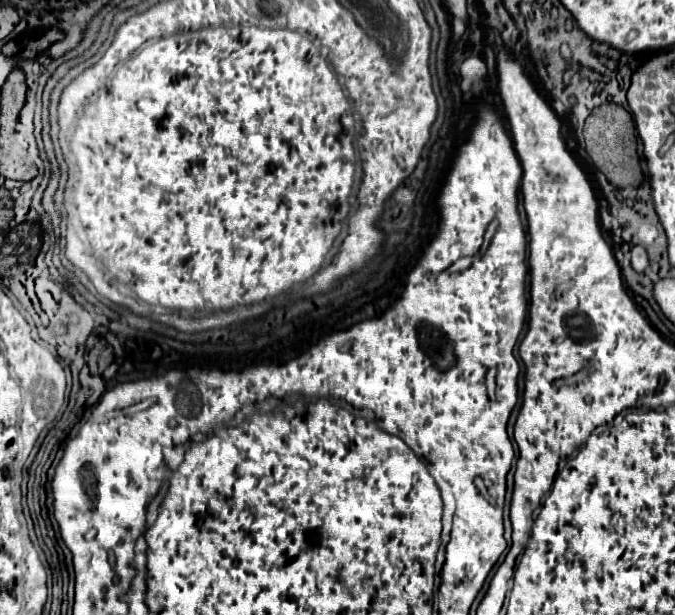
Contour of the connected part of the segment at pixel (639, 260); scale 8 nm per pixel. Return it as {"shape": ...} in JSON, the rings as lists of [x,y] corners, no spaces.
{"shape":[[[633,246],[631,248],[631,266],[635,272],[645,272],[649,268],[649,258],[643,246]]]}

